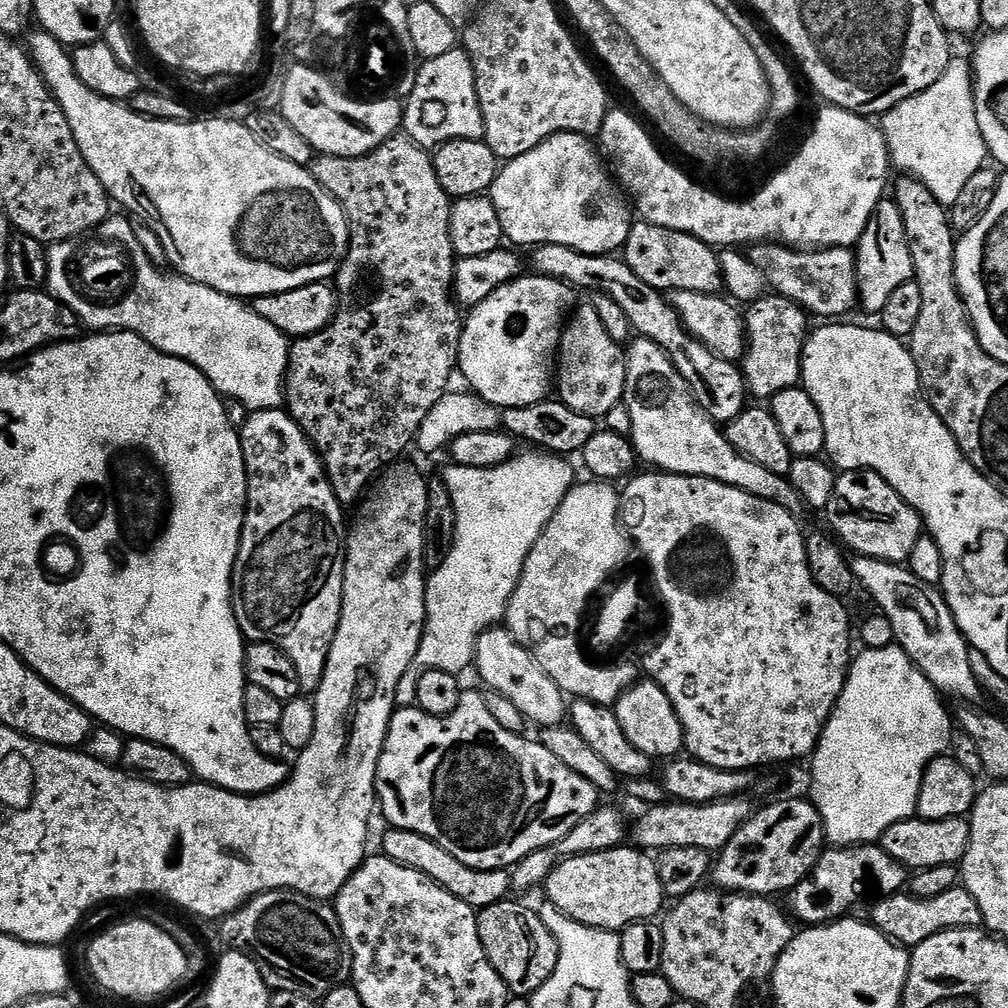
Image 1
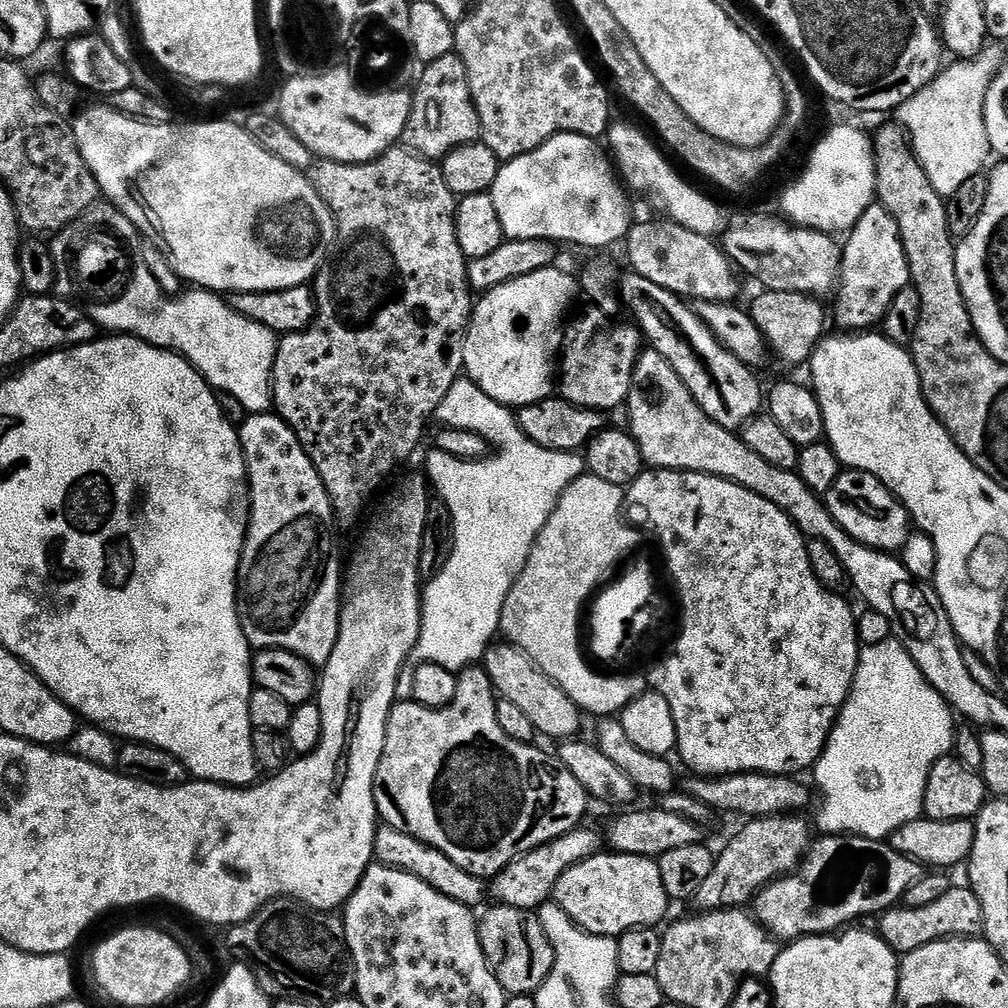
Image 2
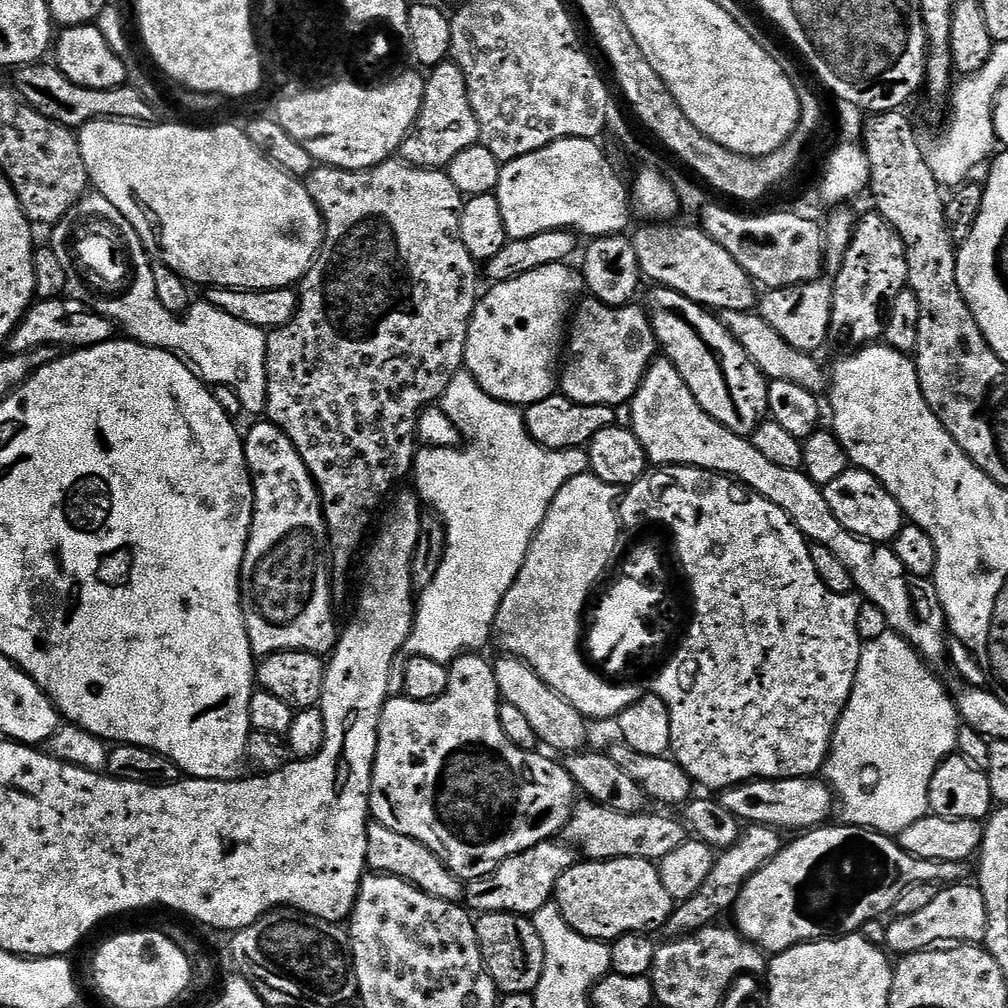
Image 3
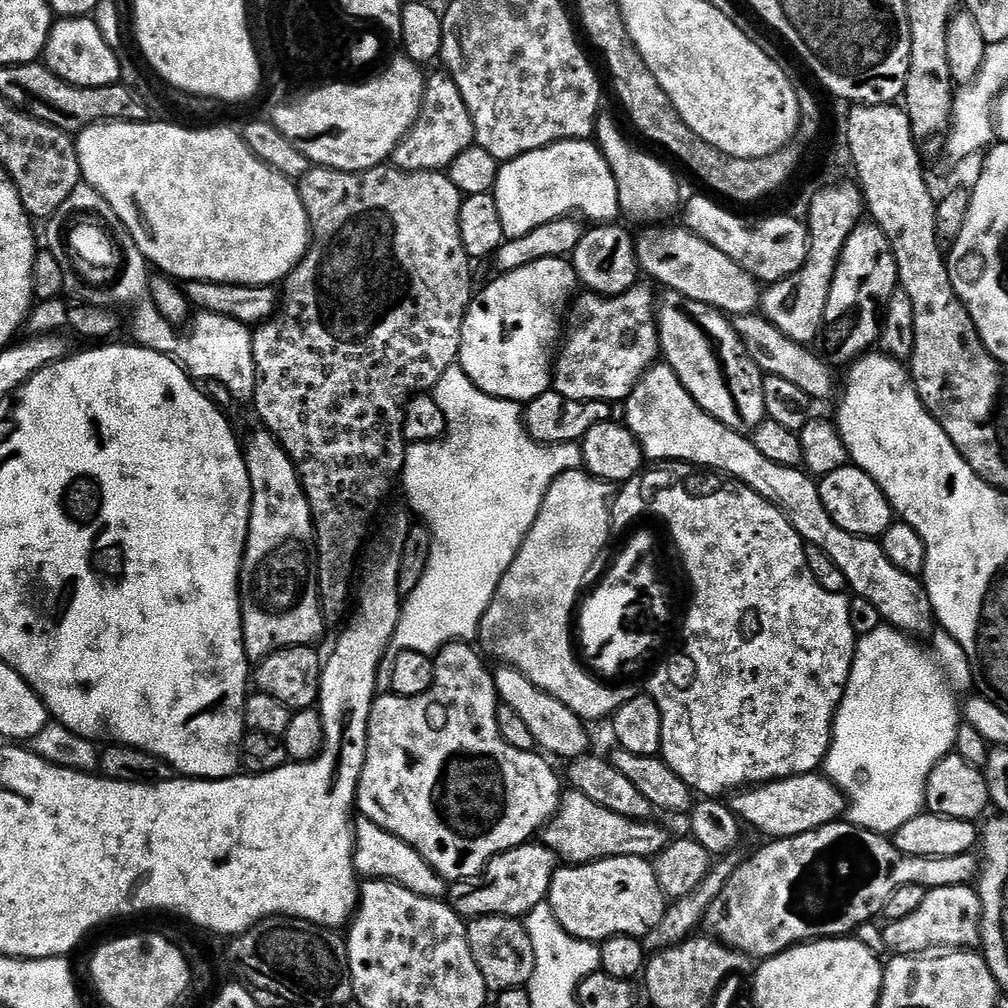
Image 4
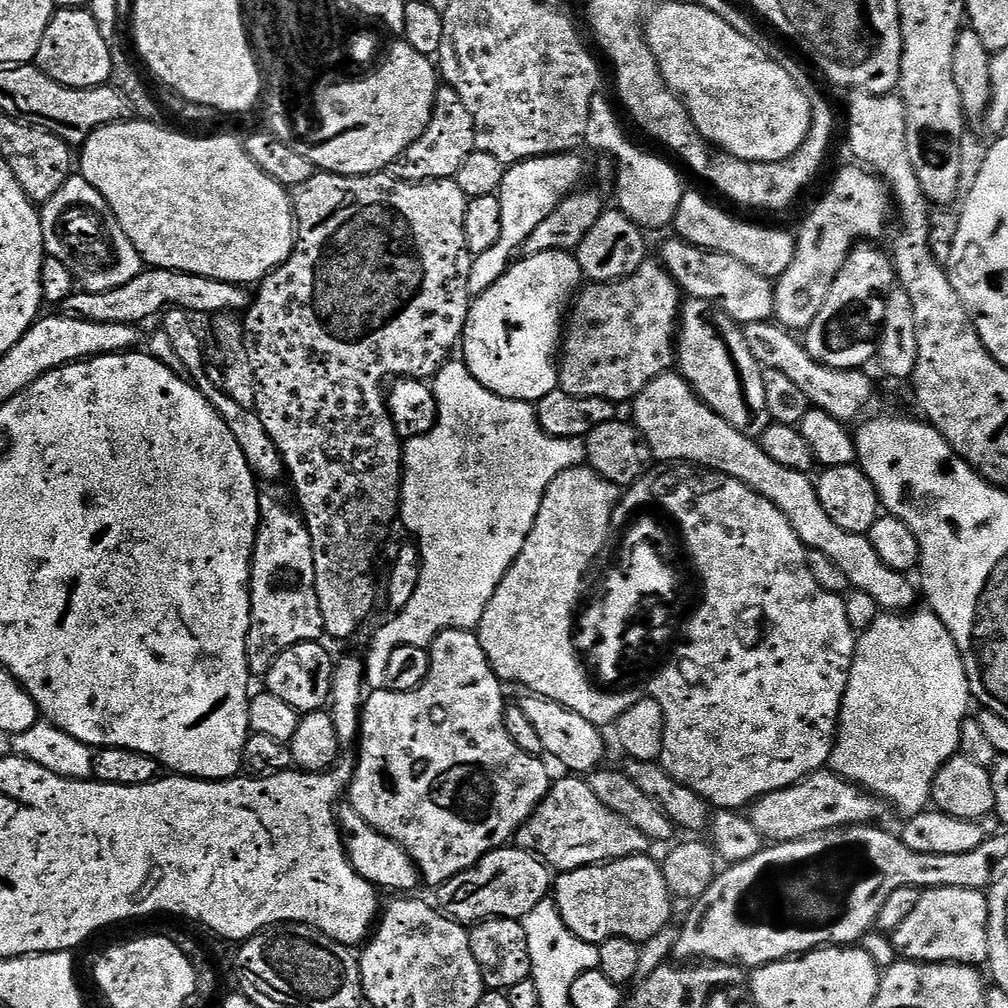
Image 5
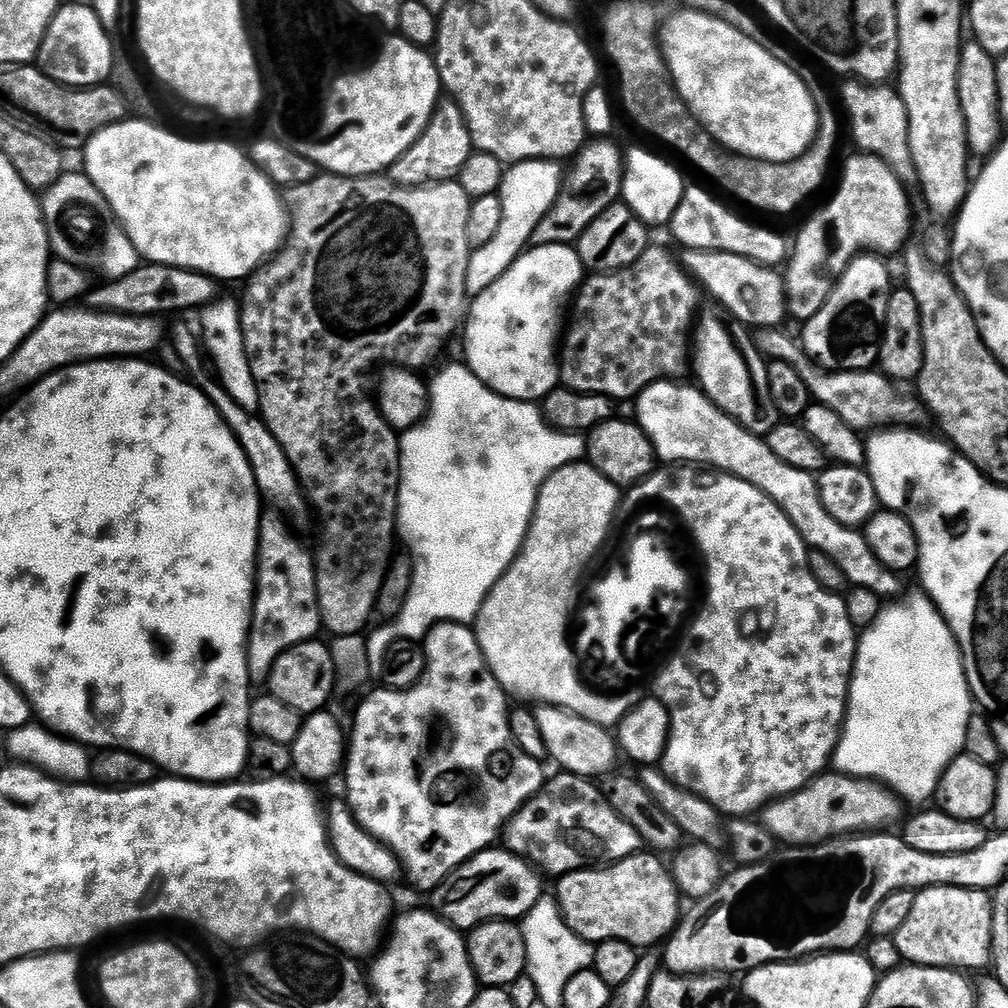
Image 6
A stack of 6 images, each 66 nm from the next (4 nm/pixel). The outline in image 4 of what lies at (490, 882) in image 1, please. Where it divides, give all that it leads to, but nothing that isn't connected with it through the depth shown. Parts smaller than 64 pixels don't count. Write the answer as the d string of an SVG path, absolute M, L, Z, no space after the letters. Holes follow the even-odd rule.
M357 815L354 820L354 851L352 864L361 877L370 880L389 880L398 886L402 886L422 898L431 900L444 900L446 896L446 881L437 874L434 866L414 850L402 838L390 834L390 830L382 830L370 818Z

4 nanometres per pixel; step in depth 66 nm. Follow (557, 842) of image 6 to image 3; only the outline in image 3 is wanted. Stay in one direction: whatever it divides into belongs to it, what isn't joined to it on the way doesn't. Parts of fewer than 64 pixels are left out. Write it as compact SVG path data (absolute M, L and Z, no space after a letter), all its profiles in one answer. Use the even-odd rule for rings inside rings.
M584 798L572 809L572 817L568 819L562 836L579 855L580 852L584 855L581 857L588 860L638 858L658 862L666 858L670 850L678 850L678 846L684 844L686 828L679 819L676 821L668 816L652 815L648 812L639 812L633 816L622 814L618 810L610 810L606 806L595 804L592 800Z

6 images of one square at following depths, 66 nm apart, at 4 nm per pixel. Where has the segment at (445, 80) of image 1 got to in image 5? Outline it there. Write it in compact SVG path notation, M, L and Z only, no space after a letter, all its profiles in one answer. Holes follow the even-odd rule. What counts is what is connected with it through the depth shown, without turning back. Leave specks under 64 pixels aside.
M437 87L436 104L426 130L410 145L398 161L398 175L409 184L423 184L426 180L450 180L462 170L462 162L477 151L476 127L470 110L462 106L462 98L453 88Z

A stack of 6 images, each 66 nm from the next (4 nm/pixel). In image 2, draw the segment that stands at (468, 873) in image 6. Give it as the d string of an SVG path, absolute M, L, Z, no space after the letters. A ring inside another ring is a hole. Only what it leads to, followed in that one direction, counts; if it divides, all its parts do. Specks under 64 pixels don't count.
M581 826L567 832L566 835L544 844L540 848L528 852L524 856L512 860L501 872L496 873L490 880L490 896L496 904L505 904L511 908L523 908L525 910L539 909L541 904L549 903L550 897L555 893L558 878L566 870L570 870L575 864L583 860L589 860L597 855L602 848L602 836L591 832L587 826Z

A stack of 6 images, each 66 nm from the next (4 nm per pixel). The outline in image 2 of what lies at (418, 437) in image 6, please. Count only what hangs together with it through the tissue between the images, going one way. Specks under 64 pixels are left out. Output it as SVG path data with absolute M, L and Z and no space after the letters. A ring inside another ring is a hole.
M461 378L454 382L454 386L450 386L450 390L446 394L446 398L442 398L442 402L438 406L435 414L437 421L441 425L450 428L461 428L467 432L476 432L479 436L484 437L489 445L494 449L491 454L485 455L478 460L459 460L457 456L451 456L439 450L432 450L428 456L428 472L426 471L426 479L436 492L439 499L448 508L448 513L452 516L452 542L448 553L448 560L444 564L444 569L437 574L433 580L427 581L422 588L422 599L420 602L420 633L418 640L412 648L411 659L422 664L437 664L446 670L459 673L461 670L475 665L477 662L483 661L490 645L497 639L500 632L500 615L502 614L502 606L506 602L506 598L510 594L510 590L514 586L514 582L520 577L520 571L524 568L525 562L528 560L529 554L536 541L536 535L542 530L542 526L546 526L546 522L550 518L550 514L554 510L554 506L560 500L560 495L567 490L570 482L574 482L579 476L585 475L586 460L579 451L574 452L555 452L554 450L546 450L542 446L538 446L538 442L534 442L530 438L526 438L526 434L520 429L520 422L517 413L509 408L506 404L499 404L494 398L490 398L481 390L473 380Z

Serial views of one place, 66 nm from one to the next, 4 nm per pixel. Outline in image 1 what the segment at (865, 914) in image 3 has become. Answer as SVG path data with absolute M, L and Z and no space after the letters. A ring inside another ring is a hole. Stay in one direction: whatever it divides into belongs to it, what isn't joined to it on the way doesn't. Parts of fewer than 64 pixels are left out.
M875 843L862 844L859 846L832 846L820 855L820 861L816 868L802 881L797 888L790 893L792 908L790 912L801 925L815 926L818 924L830 924L841 918L847 917L852 908L859 900L875 901L877 898L897 895L905 887L906 869L903 864L890 858L883 848Z

